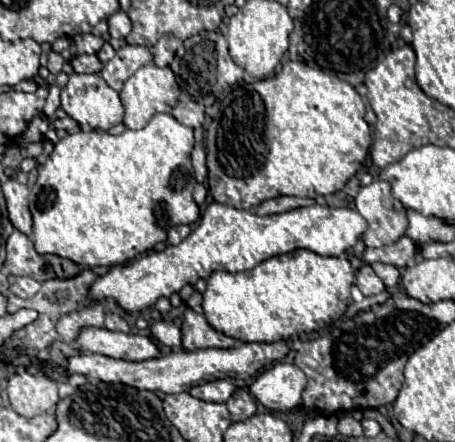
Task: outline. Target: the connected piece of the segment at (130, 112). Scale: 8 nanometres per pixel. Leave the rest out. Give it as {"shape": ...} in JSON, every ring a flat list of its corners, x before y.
{"shape":[[155,64,143,66,141,70,137,70,123,84,123,88,119,92,121,102,123,102,123,108,125,108,123,124,127,128,133,128,133,130,143,128,153,114,157,114,157,112,171,112,171,108,177,104,179,94,181,94,181,90,177,86,177,80,175,80,175,74,171,72,171,68,159,68]]}

